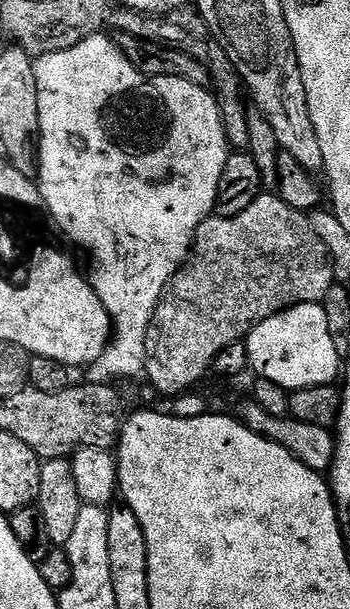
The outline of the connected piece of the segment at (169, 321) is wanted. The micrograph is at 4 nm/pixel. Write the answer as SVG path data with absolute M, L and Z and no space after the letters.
M274 192L260 193L241 215L208 217L197 231L191 256L173 275L151 316L147 341L141 346L142 352L147 352L147 358L141 361L146 380L151 380L152 387L167 399L194 390L194 385L212 372L217 355L225 347L240 344L262 321L281 311L295 305L320 304L332 284L327 248L317 239L310 216L302 209L289 207Z

